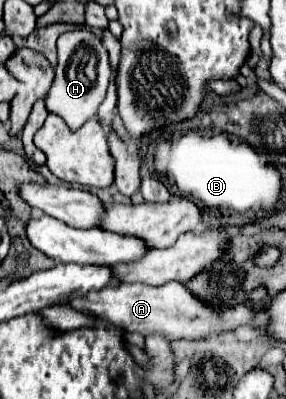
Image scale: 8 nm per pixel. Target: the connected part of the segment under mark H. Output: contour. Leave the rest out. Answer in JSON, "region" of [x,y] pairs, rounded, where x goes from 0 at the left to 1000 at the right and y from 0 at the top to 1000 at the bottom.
{"region":[[[311,73],[220,83],[199,103],[199,123],[206,158],[192,168],[192,203],[157,243],[157,268],[171,273],[171,283],[220,293],[248,328],[269,328],[297,303],[339,293],[339,268],[367,248],[374,208],[388,198],[381,143],[360,108]]]}

